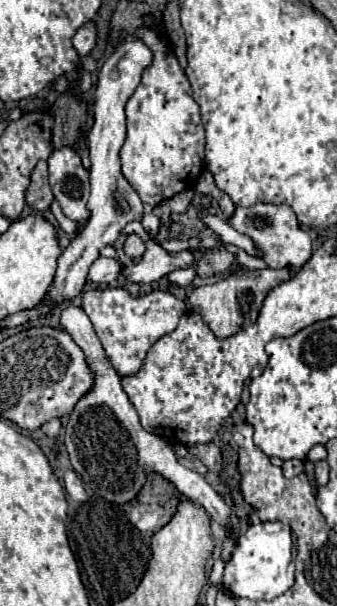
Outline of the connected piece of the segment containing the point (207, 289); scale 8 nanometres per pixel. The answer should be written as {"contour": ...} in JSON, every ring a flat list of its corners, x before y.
{"contour":[[256,270,256,272,234,272,216,284,204,284,196,290,192,290,186,298,188,308,202,314,204,324,214,332,216,338,230,338,236,334,242,326,250,326,256,322,258,312,262,308,262,302,266,294,276,288,278,284,286,282,290,278,290,270]]}

